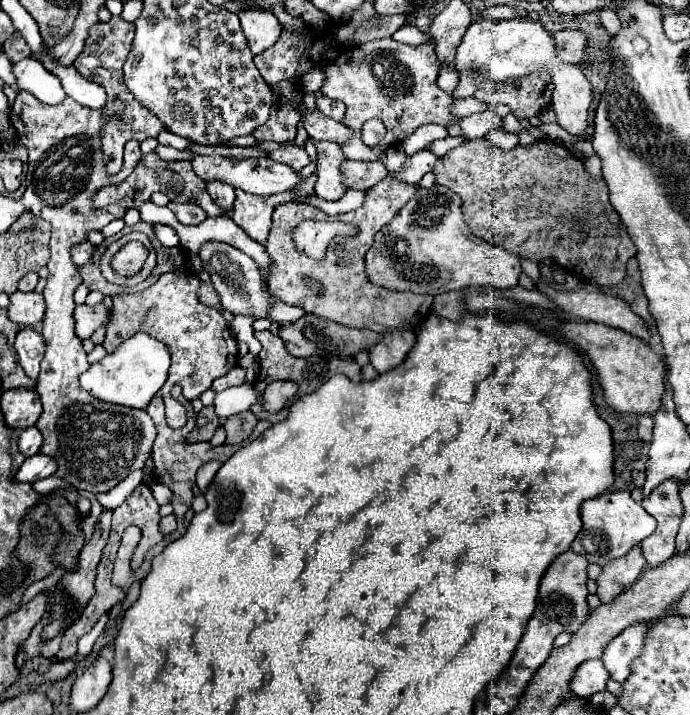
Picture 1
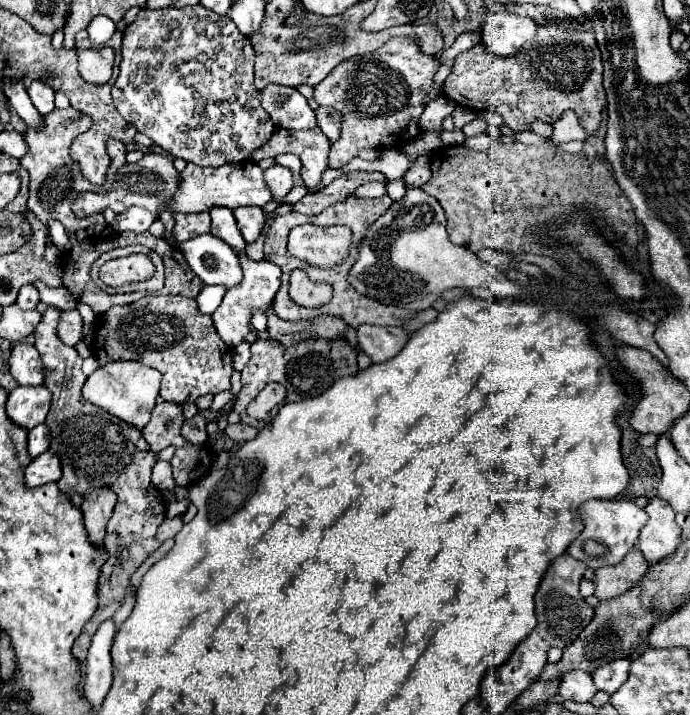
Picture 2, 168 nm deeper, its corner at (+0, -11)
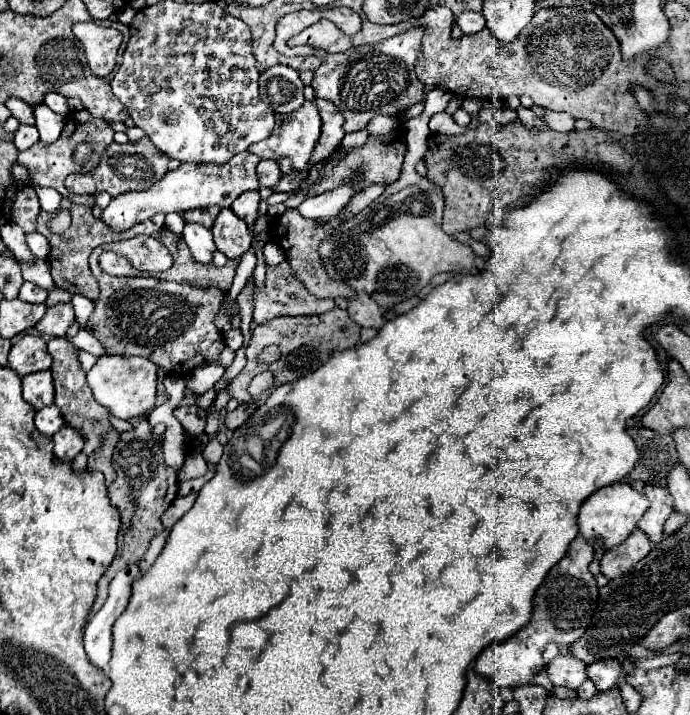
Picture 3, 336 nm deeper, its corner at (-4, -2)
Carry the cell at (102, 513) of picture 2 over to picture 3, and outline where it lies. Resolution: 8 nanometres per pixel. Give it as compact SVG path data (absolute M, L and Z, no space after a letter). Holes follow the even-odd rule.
M107 438L107 442L103 444L103 450L99 450L99 454L95 454L95 458L89 458L89 464L87 464L89 472L103 472L103 476L107 480L107 486L113 484L115 478L117 478L115 468L113 468L115 444L117 444L117 440Z

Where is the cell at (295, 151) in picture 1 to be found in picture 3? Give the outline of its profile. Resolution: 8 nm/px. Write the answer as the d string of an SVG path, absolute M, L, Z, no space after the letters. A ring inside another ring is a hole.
M261 160L259 162L259 184L261 186L277 186L281 180L281 170L275 160Z

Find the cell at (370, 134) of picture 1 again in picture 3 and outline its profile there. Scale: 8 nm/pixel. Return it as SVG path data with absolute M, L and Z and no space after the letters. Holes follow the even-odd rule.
M387 134L387 136L369 136L367 144L363 148L351 150L351 152L343 152L343 154L333 154L327 162L327 166L323 168L323 172L319 174L317 184L313 184L311 188L291 196L285 206L287 208L297 208L305 198L329 192L341 184L357 184L359 188L367 188L369 184L393 184L399 178L401 172L401 164L405 158L405 142L399 140L397 134Z

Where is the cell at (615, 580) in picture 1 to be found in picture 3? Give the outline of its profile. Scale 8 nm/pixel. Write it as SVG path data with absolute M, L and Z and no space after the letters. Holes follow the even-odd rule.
M637 528L623 544L619 544L619 546L615 546L615 550L609 550L609 552L603 554L601 574L607 580L619 578L619 576L627 574L649 552L651 552L651 542L649 542L647 534L643 534Z

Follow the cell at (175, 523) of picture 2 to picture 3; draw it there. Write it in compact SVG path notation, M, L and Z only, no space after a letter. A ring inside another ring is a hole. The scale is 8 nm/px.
M187 494L187 496L177 498L177 500L165 510L165 514L161 516L163 526L165 526L165 528L171 528L171 526L195 504L195 500L197 500L197 494Z

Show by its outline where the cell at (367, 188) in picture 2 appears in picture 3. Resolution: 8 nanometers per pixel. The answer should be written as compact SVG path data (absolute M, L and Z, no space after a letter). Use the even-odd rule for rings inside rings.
M343 184L331 192L325 192L325 194L319 194L319 196L313 196L313 198L307 198L301 206L299 206L299 212L305 216L305 218L313 218L313 220L319 220L319 218L333 218L335 214L339 214L339 210L357 194L359 190L355 186L349 186L349 184Z

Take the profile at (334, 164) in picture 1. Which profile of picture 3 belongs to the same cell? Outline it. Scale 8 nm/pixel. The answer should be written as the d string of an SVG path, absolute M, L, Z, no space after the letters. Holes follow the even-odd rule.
M305 102L299 110L295 110L291 114L277 116L277 124L275 124L273 134L267 140L255 142L255 146L249 146L249 152L257 154L259 158L273 158L273 160L277 160L279 156L287 156L287 158L291 158L297 172L305 172L311 162L311 154L317 146L319 136L321 136L319 110L317 110L315 102Z

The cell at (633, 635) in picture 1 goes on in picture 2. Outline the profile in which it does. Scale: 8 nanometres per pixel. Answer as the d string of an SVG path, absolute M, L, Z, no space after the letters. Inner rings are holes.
M617 659L617 661L611 661L611 663L603 665L603 667L599 667L599 669L593 673L595 687L597 687L599 691L605 691L605 693L613 695L613 693L627 681L629 665L631 665L629 659Z

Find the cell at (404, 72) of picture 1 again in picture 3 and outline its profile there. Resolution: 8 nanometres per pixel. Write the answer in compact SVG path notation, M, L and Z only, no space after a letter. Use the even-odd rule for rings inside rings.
M333 7L329 9L299 10L293 14L283 16L277 22L277 38L275 38L275 50L282 55L291 57L298 55L313 55L323 60L319 70L315 70L315 78L311 82L315 90L315 98L331 100L341 114L345 116L345 132L357 132L365 130L367 124L375 116L405 116L407 110L425 98L425 84L419 82L415 76L415 62L423 56L421 52L421 40L425 34L423 26L411 28L407 32L401 32L397 36L385 38L375 44L365 44L357 48L349 48L343 54L329 54L321 48L311 46L289 46L289 38L305 30L311 24L317 24L321 18L326 17L333 21L344 33L354 33L360 30L362 25L359 15L347 7Z

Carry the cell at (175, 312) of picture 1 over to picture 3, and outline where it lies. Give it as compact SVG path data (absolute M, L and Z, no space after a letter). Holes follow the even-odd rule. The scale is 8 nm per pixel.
M101 270L93 274L101 286L101 296L95 302L95 312L89 318L87 330L103 344L105 354L143 356L155 362L167 374L177 374L177 376L185 376L199 366L219 362L219 354L227 348L221 330L217 336L217 326L215 326L215 316L225 296L219 288L191 288L157 278L115 278Z

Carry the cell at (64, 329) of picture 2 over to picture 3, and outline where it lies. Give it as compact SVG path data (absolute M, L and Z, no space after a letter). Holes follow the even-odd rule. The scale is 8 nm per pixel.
M67 302L67 304L55 304L53 308L47 308L45 316L37 322L35 328L49 336L65 336L73 322L75 322L75 312L71 302Z

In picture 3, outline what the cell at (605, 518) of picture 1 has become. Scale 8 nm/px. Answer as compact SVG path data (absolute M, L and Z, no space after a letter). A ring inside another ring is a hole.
M617 482L611 486L605 486L597 492L593 492L579 508L579 516L577 516L577 526L579 526L579 534L587 540L587 544L595 550L595 552L607 552L615 546L619 546L635 528L637 522L641 520L641 516L647 512L649 508L649 500L645 494L633 490L629 484L625 482Z

